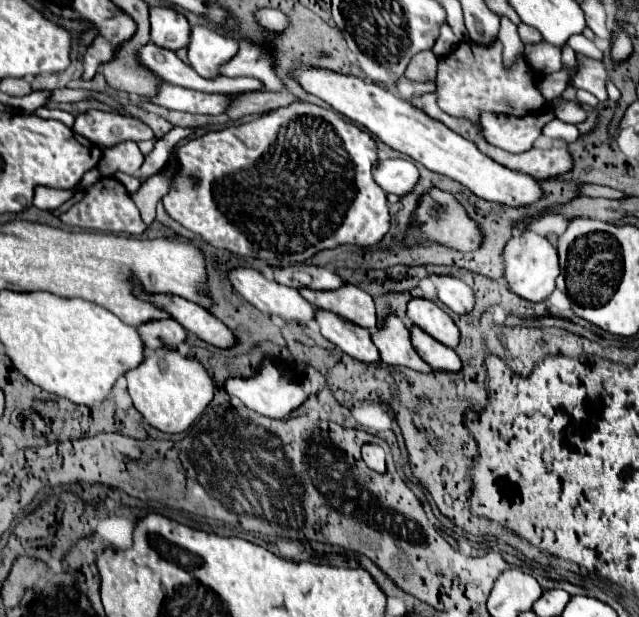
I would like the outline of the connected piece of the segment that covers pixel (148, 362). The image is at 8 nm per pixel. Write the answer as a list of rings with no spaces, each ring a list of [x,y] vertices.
[[[157,348],[151,356],[145,356],[137,368],[129,370],[125,378],[129,382],[129,396],[133,398],[135,408],[151,426],[169,434],[187,430],[209,406],[215,394],[215,384],[207,368],[199,360],[185,358],[171,348]]]

